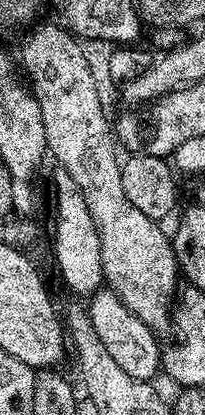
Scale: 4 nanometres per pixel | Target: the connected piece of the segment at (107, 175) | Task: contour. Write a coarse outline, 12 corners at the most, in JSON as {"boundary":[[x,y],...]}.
{"boundary":[[37,23],[16,55],[47,152],[76,181],[105,286],[155,333],[180,272],[124,197],[83,44]]}

